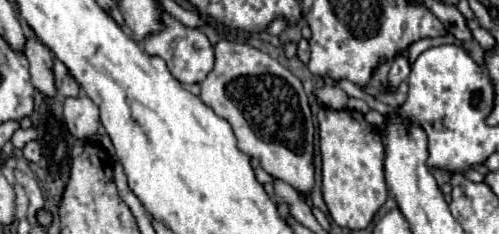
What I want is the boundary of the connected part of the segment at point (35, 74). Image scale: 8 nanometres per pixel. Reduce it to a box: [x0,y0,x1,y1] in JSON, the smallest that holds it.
[23,26,57,98]

